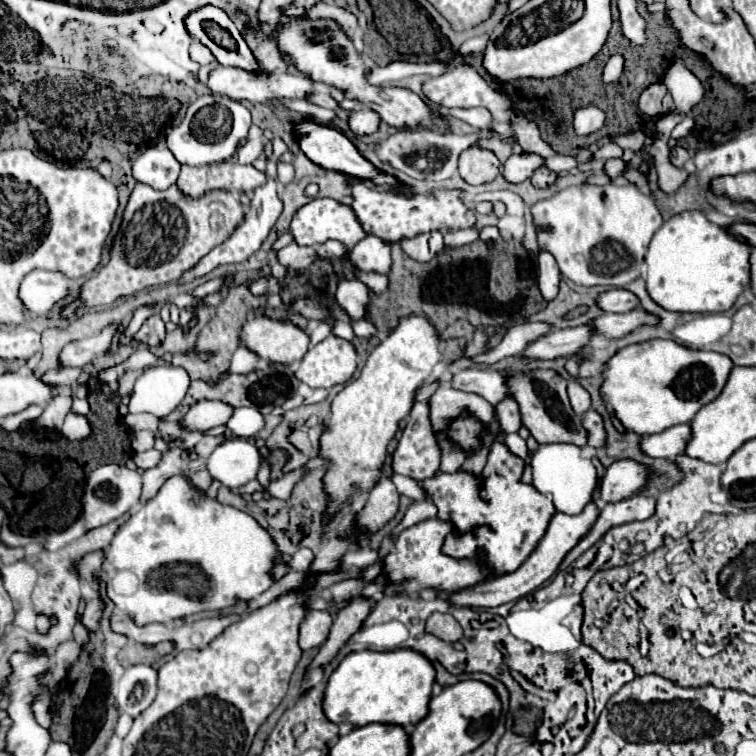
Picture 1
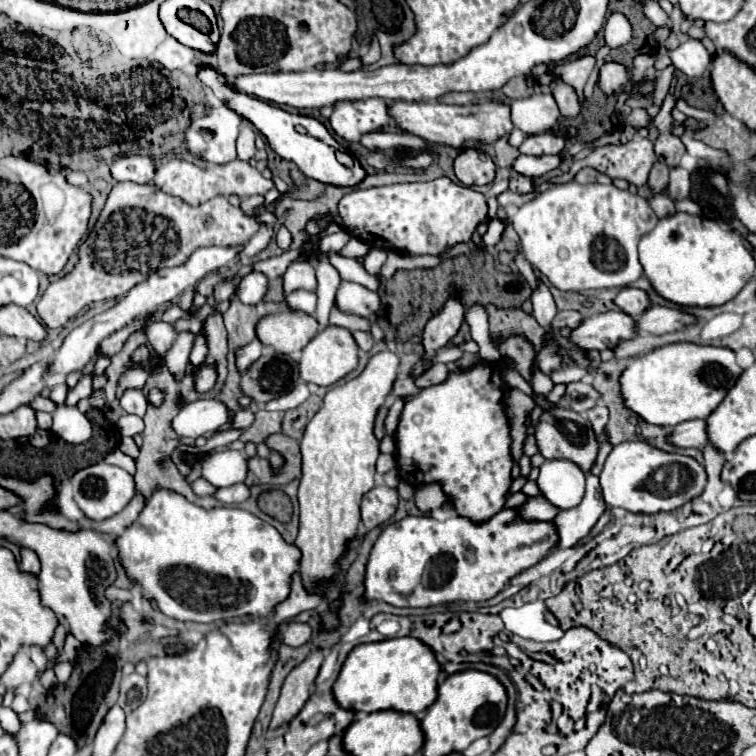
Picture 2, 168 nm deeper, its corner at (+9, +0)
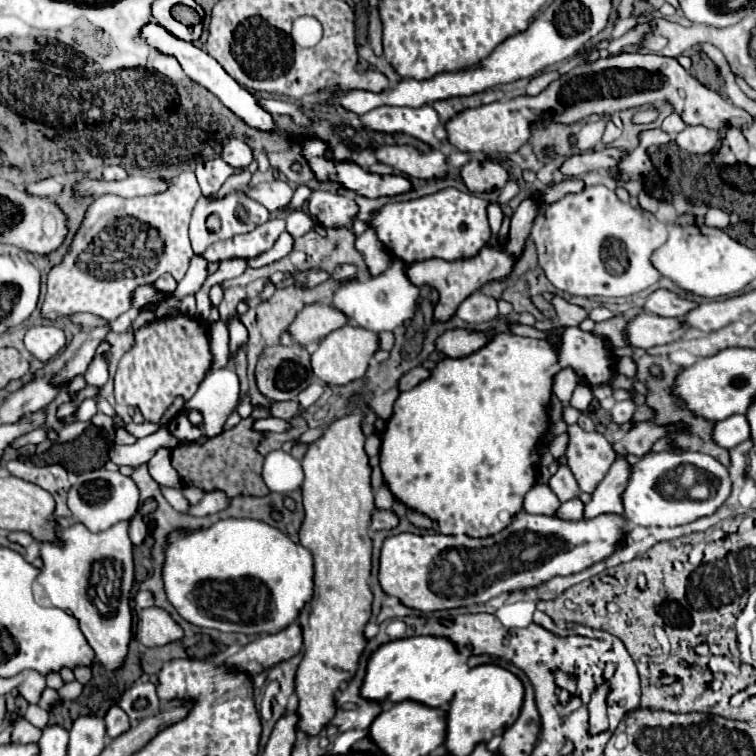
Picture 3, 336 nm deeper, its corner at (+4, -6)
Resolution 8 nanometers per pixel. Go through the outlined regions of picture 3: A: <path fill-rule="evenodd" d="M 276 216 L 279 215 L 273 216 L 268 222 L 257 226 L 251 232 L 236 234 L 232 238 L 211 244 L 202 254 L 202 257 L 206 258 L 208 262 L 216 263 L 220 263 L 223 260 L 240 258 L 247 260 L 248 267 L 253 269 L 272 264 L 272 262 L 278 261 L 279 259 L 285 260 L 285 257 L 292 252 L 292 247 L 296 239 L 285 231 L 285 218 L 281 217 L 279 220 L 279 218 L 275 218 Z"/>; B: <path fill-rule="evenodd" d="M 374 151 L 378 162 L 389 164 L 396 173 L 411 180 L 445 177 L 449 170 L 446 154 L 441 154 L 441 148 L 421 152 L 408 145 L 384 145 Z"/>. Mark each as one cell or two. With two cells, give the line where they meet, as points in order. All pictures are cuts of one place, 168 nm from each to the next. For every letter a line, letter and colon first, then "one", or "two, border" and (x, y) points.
A: two, border (286, 231), (276, 239), (269, 249), (247, 260)
B: one

